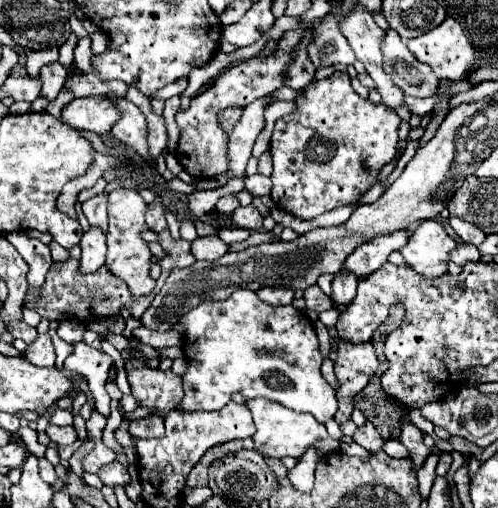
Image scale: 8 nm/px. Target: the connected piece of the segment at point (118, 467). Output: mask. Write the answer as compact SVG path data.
M111 462L111 464L105 464L101 470L99 470L99 478L105 486L109 488L115 488L115 486L121 486L125 488L129 482L131 482L131 476L127 472L127 468L121 464L121 462Z

